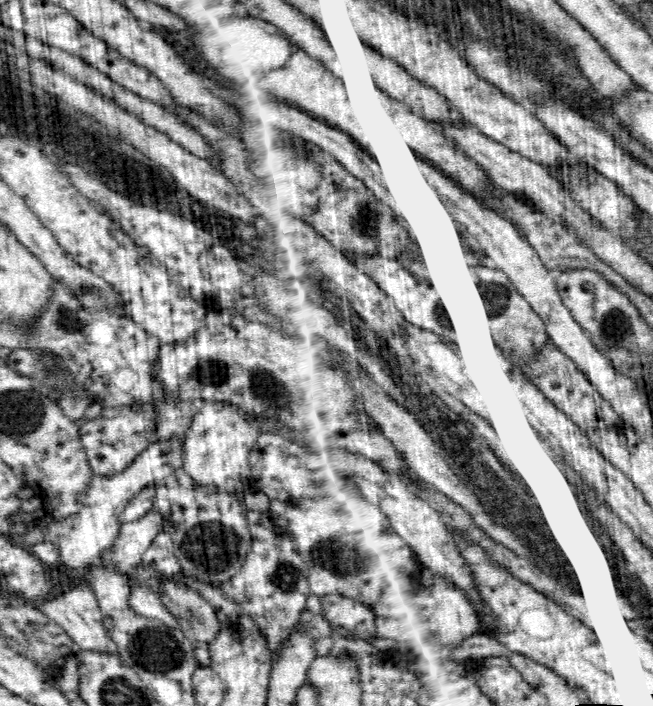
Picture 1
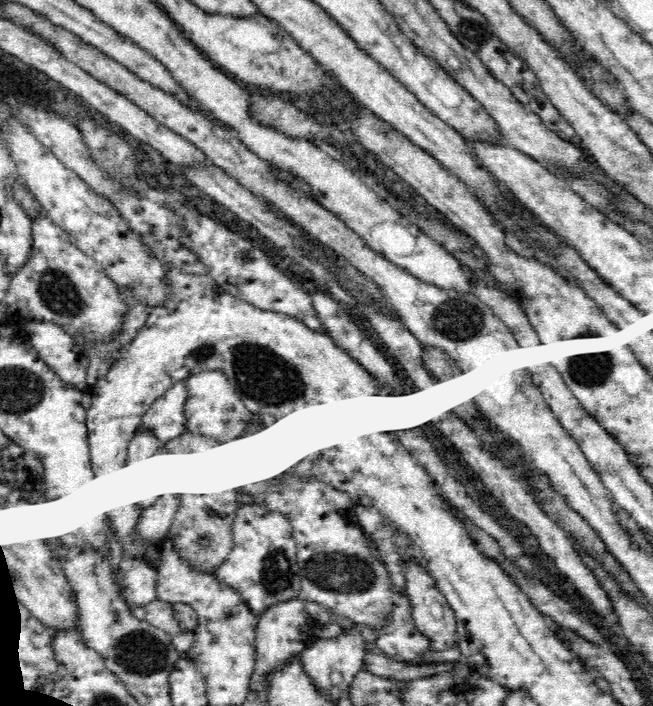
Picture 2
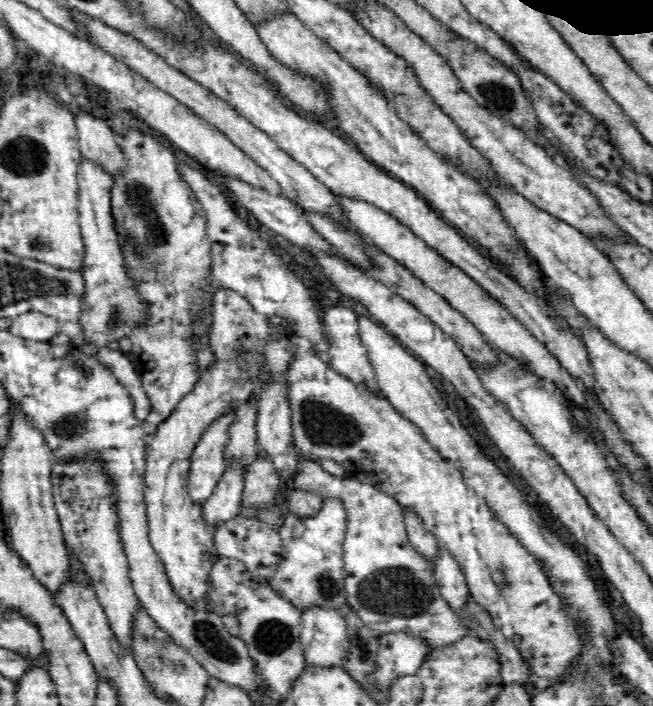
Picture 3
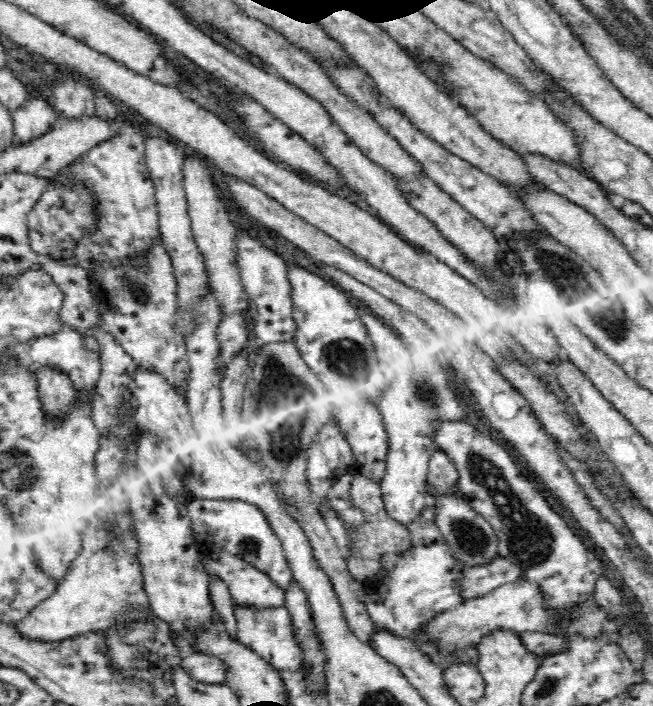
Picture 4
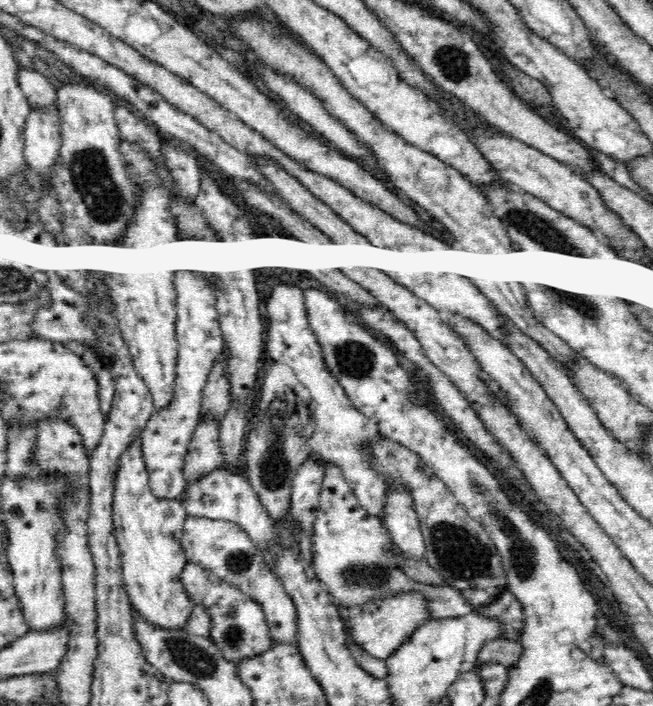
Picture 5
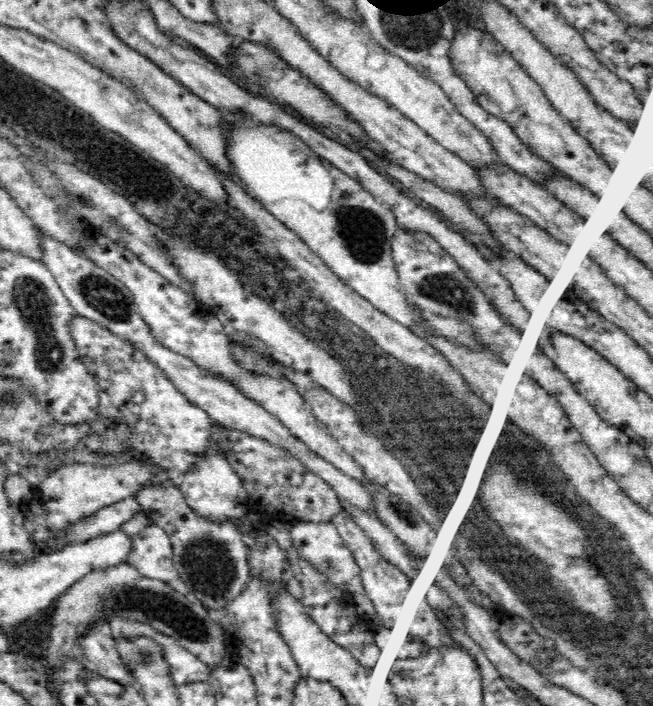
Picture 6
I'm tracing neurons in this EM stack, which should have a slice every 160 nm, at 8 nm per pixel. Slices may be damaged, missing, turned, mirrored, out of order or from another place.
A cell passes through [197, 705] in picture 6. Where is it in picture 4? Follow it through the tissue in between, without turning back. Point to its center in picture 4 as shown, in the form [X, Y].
[211, 670]

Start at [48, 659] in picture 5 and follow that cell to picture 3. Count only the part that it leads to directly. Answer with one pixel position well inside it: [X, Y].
[7, 662]

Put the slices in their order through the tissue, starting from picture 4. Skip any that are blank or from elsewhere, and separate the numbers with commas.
4, 5, 3, 2, 1, 6

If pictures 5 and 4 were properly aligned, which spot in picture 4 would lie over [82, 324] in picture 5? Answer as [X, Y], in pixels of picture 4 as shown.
[76, 318]

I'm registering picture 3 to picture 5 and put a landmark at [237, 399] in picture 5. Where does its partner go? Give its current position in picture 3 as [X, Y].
[279, 407]

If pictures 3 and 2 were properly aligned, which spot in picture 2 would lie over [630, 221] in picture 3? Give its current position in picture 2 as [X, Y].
[570, 177]

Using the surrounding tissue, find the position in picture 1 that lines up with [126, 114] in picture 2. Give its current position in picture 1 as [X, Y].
[128, 134]

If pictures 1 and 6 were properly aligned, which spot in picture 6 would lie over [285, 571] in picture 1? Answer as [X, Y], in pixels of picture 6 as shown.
[280, 579]

